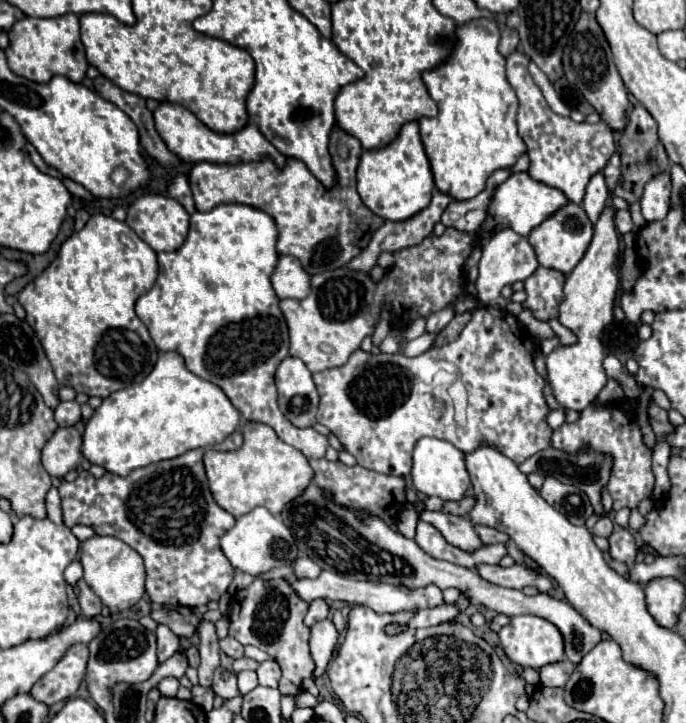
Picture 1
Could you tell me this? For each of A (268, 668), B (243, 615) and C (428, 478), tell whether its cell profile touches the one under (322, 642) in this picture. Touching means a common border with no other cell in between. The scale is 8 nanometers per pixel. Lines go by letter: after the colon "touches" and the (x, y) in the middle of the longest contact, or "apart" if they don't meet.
A: apart
B: touches (310, 653)
C: apart

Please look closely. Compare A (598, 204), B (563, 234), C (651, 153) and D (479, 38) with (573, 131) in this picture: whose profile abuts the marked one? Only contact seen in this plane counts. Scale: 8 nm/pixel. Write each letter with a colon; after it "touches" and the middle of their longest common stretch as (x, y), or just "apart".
A: touches (587, 184)
B: touches (574, 203)
C: touches (616, 142)
D: touches (518, 105)

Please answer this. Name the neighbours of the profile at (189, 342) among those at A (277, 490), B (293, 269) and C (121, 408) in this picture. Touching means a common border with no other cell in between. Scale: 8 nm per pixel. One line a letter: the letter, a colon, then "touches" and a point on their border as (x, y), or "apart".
A: touches (279, 437)
B: touches (270, 279)
C: touches (206, 380)

